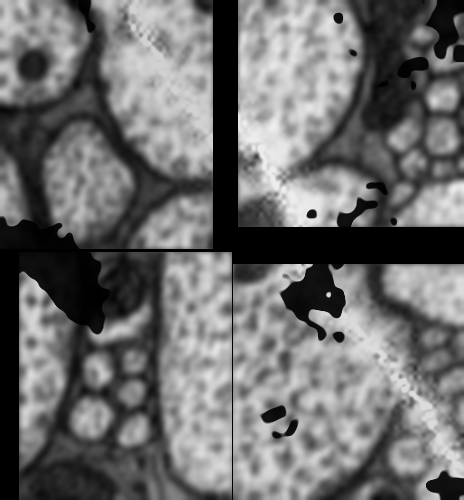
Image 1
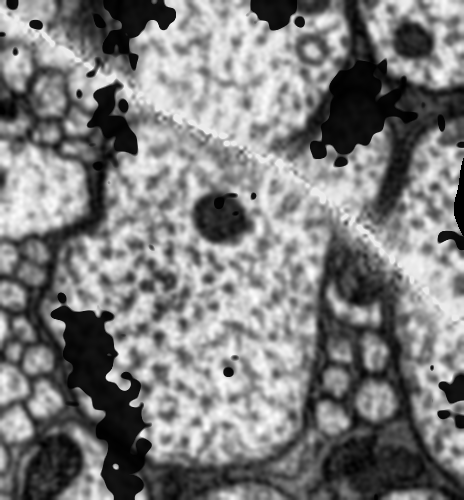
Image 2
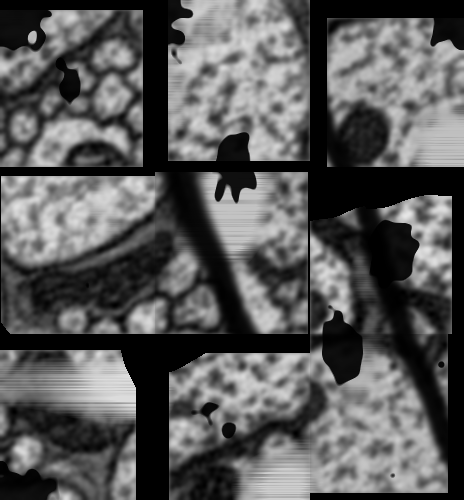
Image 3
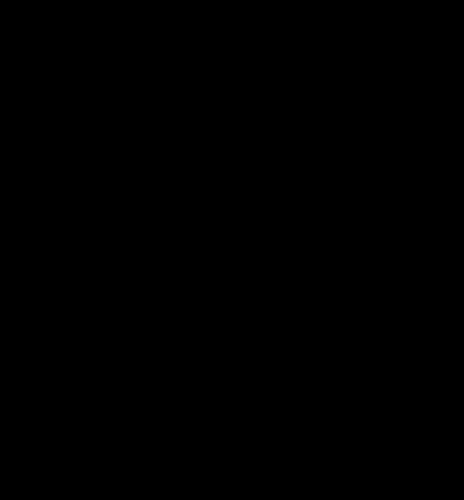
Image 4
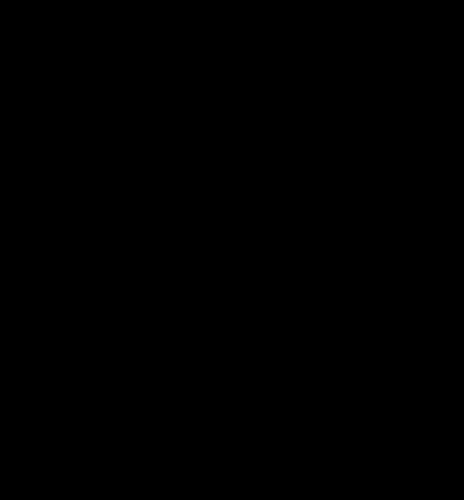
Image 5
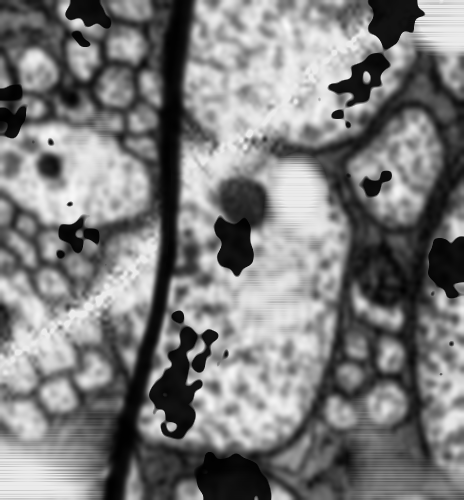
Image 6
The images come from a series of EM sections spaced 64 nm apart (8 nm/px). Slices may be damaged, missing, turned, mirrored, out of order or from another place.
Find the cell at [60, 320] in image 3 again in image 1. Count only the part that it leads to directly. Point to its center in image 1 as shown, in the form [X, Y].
[423, 37]

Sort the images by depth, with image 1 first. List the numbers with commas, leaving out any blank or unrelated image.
1, 6, 2, 3

